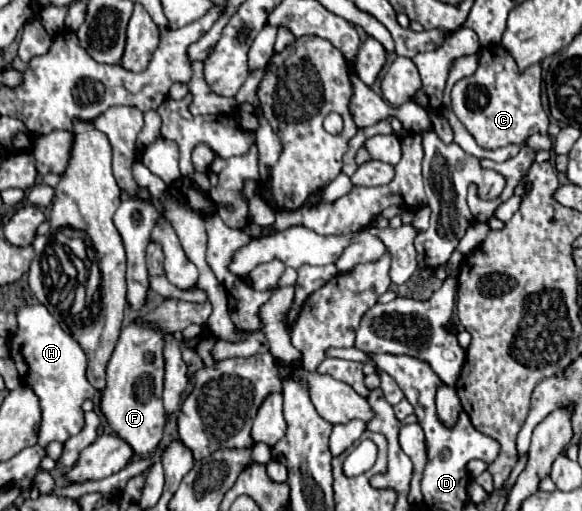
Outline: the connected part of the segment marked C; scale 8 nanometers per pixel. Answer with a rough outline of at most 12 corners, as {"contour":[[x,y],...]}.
{"contour":[[501,44],[453,86],[453,112],[495,150],[547,134],[541,64]]}

